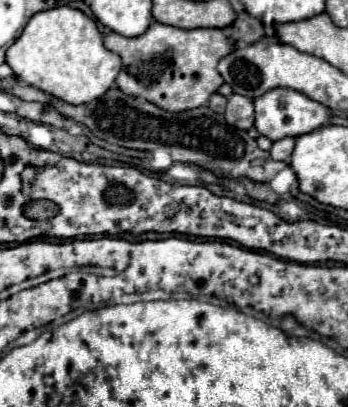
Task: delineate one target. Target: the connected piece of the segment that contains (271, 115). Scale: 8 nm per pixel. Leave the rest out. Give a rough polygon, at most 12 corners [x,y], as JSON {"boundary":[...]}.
{"boundary":[[276,88],[254,100],[256,130],[274,142],[328,124],[330,110]]}

